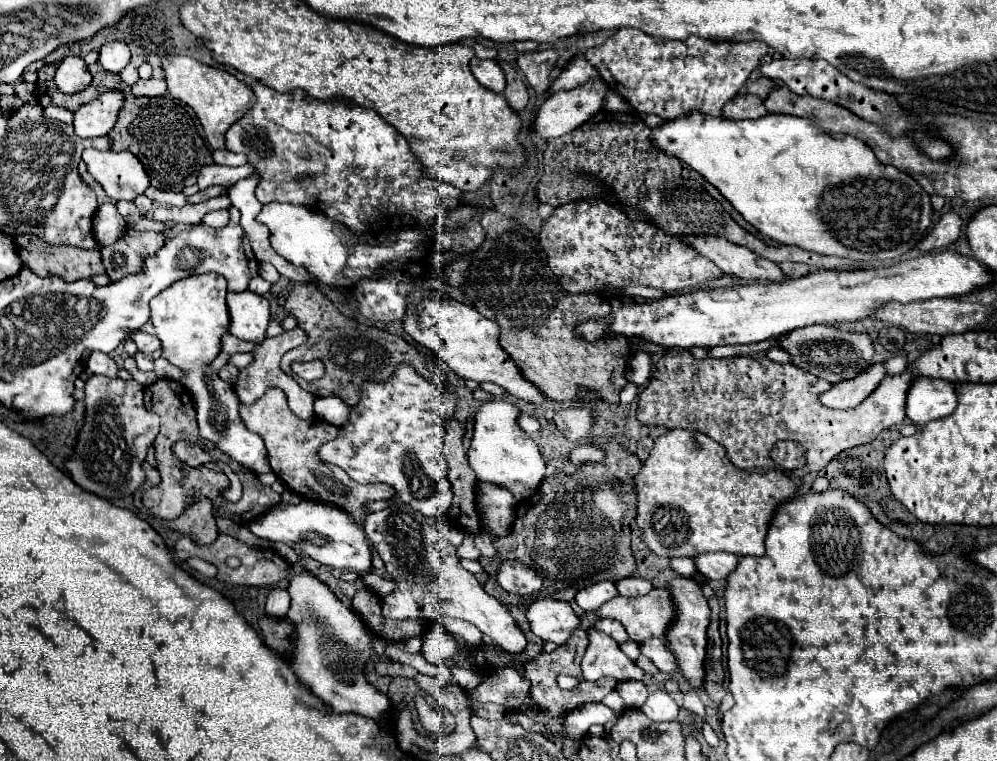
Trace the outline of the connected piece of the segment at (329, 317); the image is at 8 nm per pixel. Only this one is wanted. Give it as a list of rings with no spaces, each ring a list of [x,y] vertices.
[[[316,282],[294,284],[294,288],[286,296],[284,312],[292,314],[296,318],[298,328],[302,328],[306,332],[308,340],[306,340],[306,344],[300,344],[298,348],[292,348],[290,352],[284,354],[284,358],[280,362],[282,372],[292,374],[290,364],[296,360],[300,360],[300,362],[322,360],[326,372],[320,380],[312,380],[312,382],[298,380],[302,384],[302,388],[306,388],[314,396],[338,396],[348,406],[354,406],[354,402],[358,402],[360,384],[364,380],[382,380],[382,378],[386,380],[388,374],[394,370],[394,366],[404,362],[404,356],[406,356],[406,362],[412,364],[420,376],[434,382],[434,372],[426,366],[426,358],[416,348],[412,348],[400,336],[388,334],[374,326],[360,324],[360,322],[340,314],[338,308],[318,290]]]

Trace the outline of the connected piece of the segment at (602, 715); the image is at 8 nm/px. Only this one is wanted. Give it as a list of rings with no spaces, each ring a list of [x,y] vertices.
[[[596,702],[596,704],[584,704],[584,706],[572,710],[566,716],[568,738],[570,740],[578,740],[578,738],[582,738],[588,732],[588,728],[592,724],[604,726],[610,718],[614,718],[614,710],[610,710],[608,706],[604,706],[600,702]]]

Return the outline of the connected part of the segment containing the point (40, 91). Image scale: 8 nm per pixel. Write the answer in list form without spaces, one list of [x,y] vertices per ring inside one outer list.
[[[58,62],[46,64],[38,70],[38,82],[36,82],[36,94],[38,94],[38,102],[42,106],[48,104],[66,104],[66,94],[58,92],[58,86],[54,84],[54,74],[56,74]]]

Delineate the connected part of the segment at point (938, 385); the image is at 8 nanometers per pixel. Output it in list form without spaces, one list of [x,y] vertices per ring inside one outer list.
[[[916,376],[906,392],[906,416],[916,426],[952,414],[956,404],[954,384],[942,378]]]

